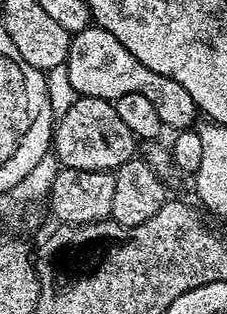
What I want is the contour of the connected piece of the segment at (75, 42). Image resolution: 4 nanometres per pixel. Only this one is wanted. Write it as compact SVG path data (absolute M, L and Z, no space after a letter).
M90 25L76 32L70 38L69 52L65 58L64 67L67 78L71 81L71 89L80 97L95 97L96 99L115 100L123 93L143 93L155 110L159 112L159 121L166 128L189 129L199 119L199 112L195 101L191 101L191 93L179 85L179 81L171 81L171 77L163 77L163 73L155 73L147 69L143 61L131 57L123 45L119 45L116 37L111 37L107 29Z

